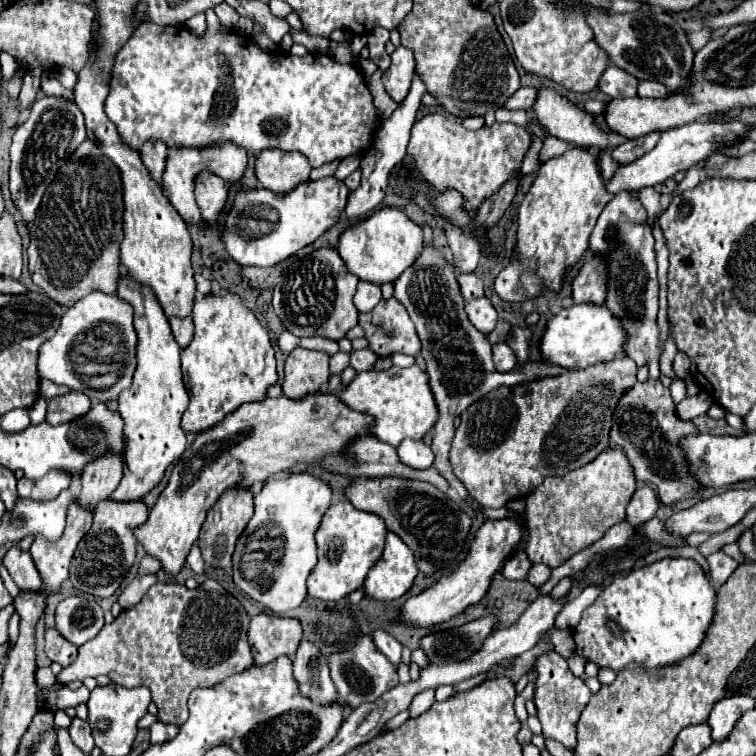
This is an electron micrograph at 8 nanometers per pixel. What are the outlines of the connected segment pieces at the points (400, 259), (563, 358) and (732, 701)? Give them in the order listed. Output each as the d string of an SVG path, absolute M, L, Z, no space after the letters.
M381 208L365 220L343 230L337 242L337 252L343 258L347 270L359 280L385 284L393 282L405 268L409 268L423 248L421 228L407 218L399 208Z
M573 304L571 308L563 308L559 314L547 320L543 338L539 342L541 358L549 366L561 366L567 370L579 370L593 366L597 362L609 362L623 354L625 332L619 320L607 310L607 306L595 304Z
M731 696L731 698L721 698L715 702L707 724L711 726L711 738L713 742L721 742L727 738L735 726L735 722L741 718L743 712L751 710L755 706L751 696Z

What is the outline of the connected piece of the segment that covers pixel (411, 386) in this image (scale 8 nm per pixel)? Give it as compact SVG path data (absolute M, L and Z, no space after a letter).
M417 364L409 368L391 366L389 370L383 370L383 372L377 372L377 370L359 372L351 380L351 384L343 388L343 392L339 394L339 400L355 412L373 416L373 424L369 426L369 432L375 438L395 448L405 438L421 440L437 420L437 408L435 408L433 394L429 390L427 374Z

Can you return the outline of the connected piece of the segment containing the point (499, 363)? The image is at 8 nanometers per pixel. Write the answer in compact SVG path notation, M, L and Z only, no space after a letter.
M505 342L493 344L493 364L499 372L507 372L507 370L513 370L517 366L517 358Z

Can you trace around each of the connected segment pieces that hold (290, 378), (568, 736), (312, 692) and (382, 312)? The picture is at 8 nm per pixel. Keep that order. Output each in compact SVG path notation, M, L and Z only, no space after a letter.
M295 348L285 360L283 394L291 400L319 392L329 380L329 354Z
M555 650L545 652L535 660L535 696L533 702L537 706L537 718L543 726L543 736L559 740L567 748L575 748L575 724L579 720L581 710L587 706L591 692L585 682L571 674L567 668L567 660L559 656Z
M303 638L297 648L293 660L293 672L295 680L299 682L299 690L315 704L337 702L337 690L331 682L325 658L311 642L307 642L307 638Z
M395 298L381 300L375 310L359 314L359 326L365 330L369 348L377 356L389 356L391 352L421 352L415 326L403 304L399 304Z

